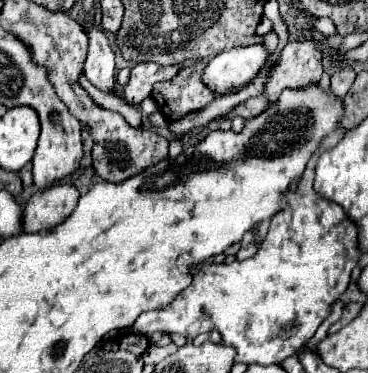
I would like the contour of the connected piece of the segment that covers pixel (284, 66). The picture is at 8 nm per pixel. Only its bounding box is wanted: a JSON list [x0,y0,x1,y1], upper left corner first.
[264,42,322,106]

